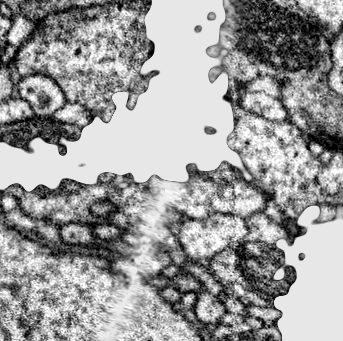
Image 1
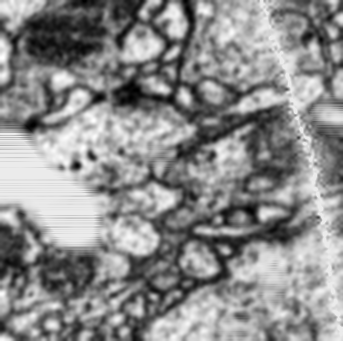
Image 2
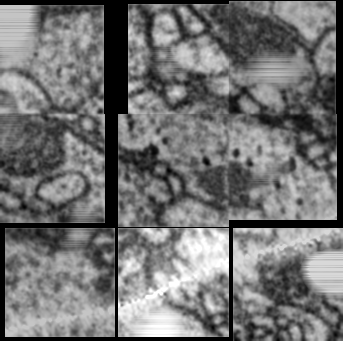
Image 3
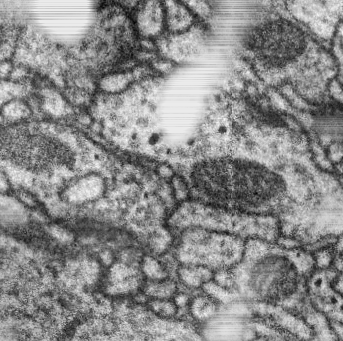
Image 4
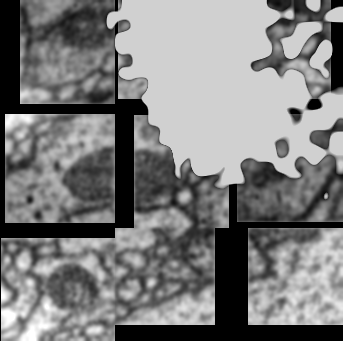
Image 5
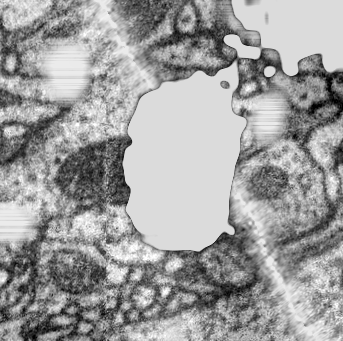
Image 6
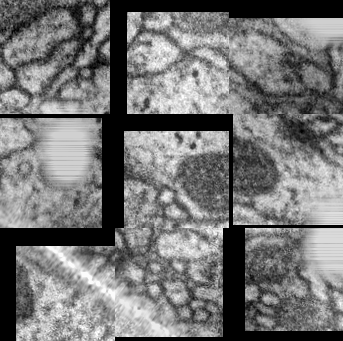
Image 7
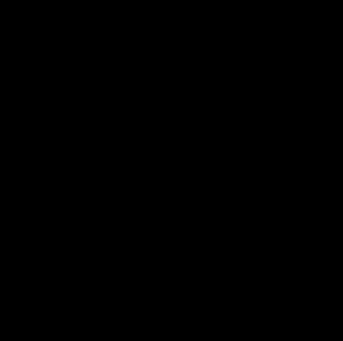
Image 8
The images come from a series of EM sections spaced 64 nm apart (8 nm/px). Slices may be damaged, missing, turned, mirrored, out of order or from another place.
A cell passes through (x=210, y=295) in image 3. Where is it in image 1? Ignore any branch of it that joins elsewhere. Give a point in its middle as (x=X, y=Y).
(x=209, y=310)

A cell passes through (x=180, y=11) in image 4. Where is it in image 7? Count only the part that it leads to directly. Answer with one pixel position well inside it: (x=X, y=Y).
(x=159, y=20)

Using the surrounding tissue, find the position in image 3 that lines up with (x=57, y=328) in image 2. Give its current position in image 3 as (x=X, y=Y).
(x=293, y=333)

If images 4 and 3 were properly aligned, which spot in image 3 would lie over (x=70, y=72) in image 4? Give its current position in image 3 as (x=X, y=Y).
(x=51, y=79)

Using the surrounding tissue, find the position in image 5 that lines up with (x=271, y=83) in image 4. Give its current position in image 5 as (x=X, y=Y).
(x=90, y=73)

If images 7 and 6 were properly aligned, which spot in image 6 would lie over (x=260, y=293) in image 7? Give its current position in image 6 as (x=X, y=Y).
(x=86, y=301)

